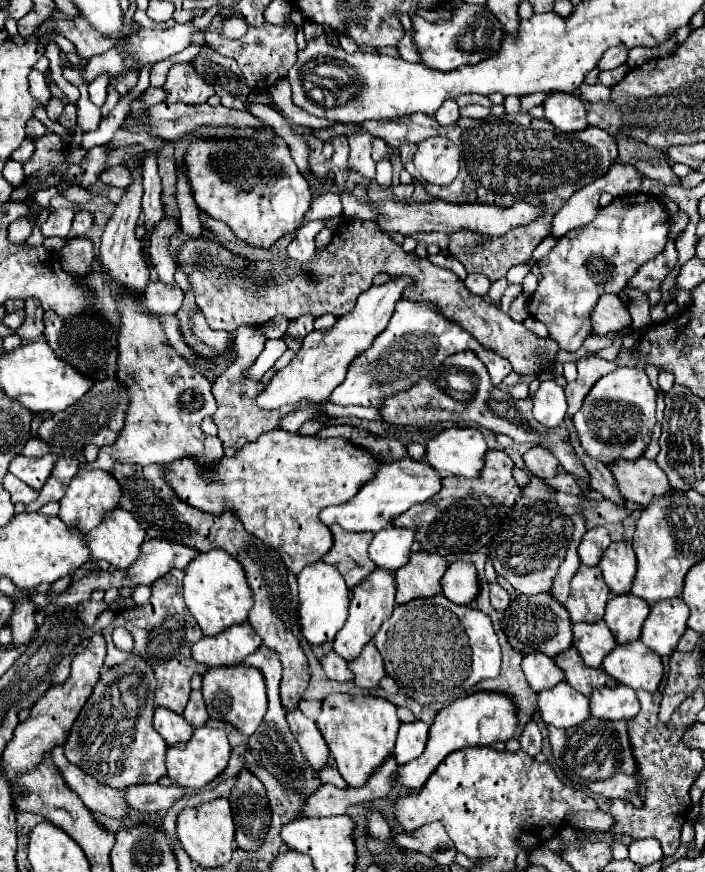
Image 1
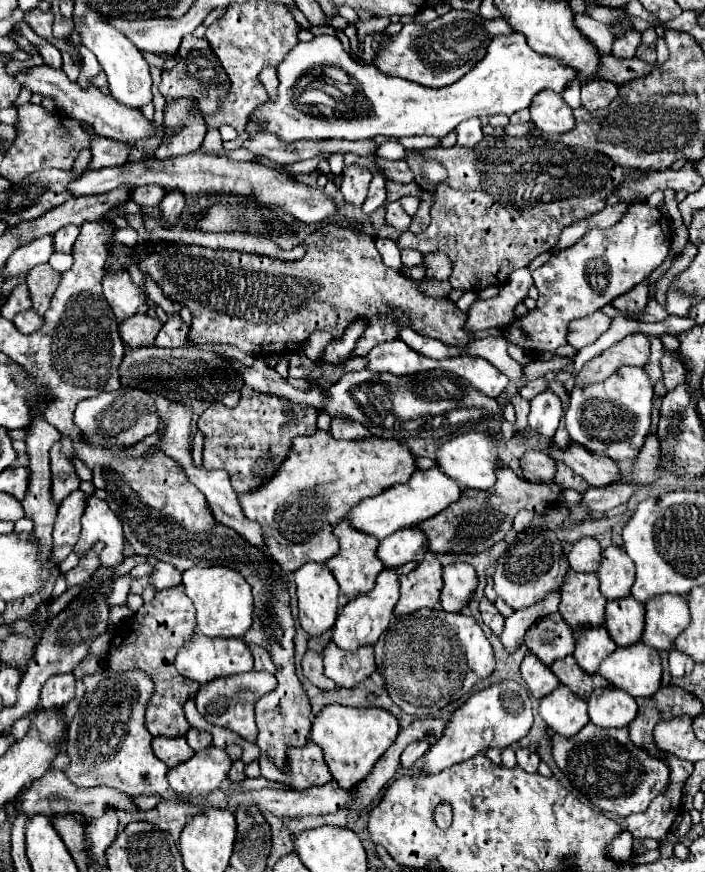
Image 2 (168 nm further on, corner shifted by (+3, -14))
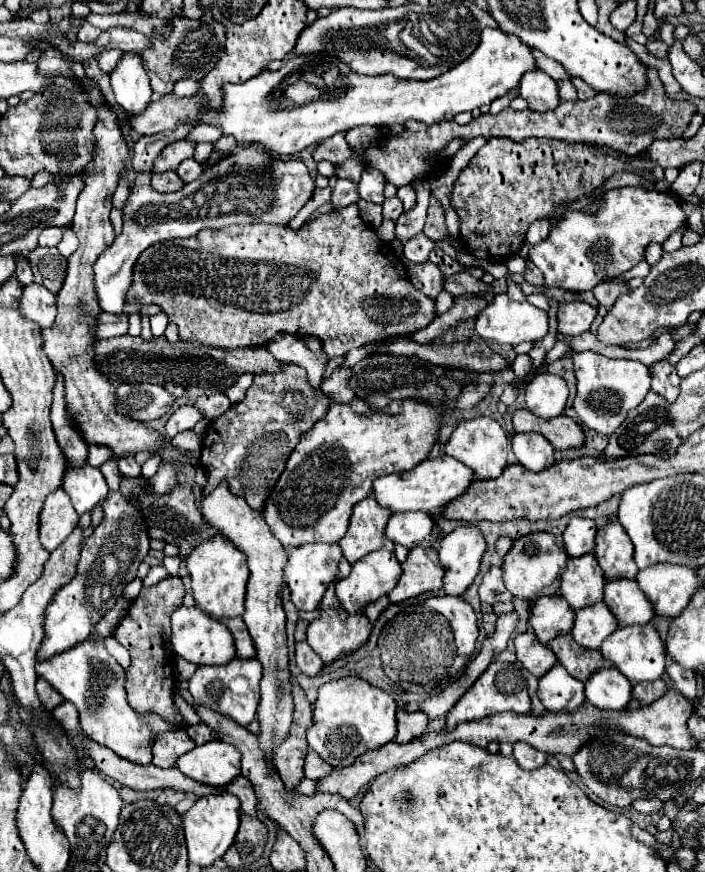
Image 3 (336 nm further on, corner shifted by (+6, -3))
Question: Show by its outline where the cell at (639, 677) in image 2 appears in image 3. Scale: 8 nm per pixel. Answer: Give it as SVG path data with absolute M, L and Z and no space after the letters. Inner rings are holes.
M653 625L619 627L603 641L601 655L611 661L633 685L641 681L657 681L665 673L665 645L661 643Z

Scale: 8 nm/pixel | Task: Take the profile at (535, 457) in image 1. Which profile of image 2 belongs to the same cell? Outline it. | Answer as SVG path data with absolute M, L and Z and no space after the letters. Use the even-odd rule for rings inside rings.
M528 450L522 458L520 458L520 468L522 468L522 476L528 482L542 482L542 484L550 484L554 482L554 474L556 474L556 462L544 454L544 452L536 452L536 450Z

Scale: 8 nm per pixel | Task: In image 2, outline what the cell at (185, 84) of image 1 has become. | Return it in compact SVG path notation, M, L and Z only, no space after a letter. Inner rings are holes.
M178 98L164 108L164 142L156 150L156 158L164 160L170 156L196 152L204 140L206 126L198 114L190 112L190 98Z

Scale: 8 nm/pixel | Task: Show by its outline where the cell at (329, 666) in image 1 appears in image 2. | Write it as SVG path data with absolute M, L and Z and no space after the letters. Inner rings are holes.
M308 650L308 652L304 654L304 658L302 658L302 672L304 672L304 676L306 676L314 686L318 686L318 688L322 688L322 690L334 690L334 688L336 688L336 684L334 684L330 678L324 676L322 658L320 658L320 654L314 652L314 650Z

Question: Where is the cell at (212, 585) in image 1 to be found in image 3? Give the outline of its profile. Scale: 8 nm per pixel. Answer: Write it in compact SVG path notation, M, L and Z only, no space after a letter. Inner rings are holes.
M215 537L195 547L187 557L187 569L193 581L193 597L195 605L215 619L231 619L241 617L245 611L245 585L249 579L249 569L245 563L245 555L235 549L223 537Z

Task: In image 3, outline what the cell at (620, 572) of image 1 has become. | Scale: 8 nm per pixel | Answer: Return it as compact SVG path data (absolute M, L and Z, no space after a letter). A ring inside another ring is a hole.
M611 521L597 531L595 557L607 581L635 579L639 571L633 561L631 539L627 539L627 533L623 531L623 527L619 527L619 521Z

